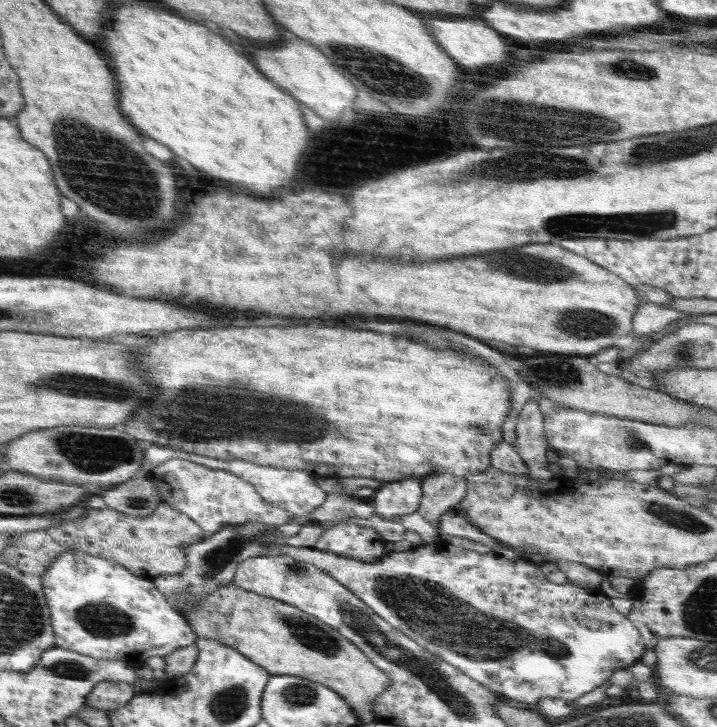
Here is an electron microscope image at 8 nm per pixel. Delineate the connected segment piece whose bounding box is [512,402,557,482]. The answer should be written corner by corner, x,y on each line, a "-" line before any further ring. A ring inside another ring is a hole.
528,402
518,415
516,440
512,443
512,447
528,465
530,478
534,481
548,482
557,471
547,462
548,444
543,422
544,415
538,407
538,402

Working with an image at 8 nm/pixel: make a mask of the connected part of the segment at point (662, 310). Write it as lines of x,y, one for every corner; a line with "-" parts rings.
642,300
640,306
636,308
630,335
636,337
637,334
654,333
666,328
672,321
680,317
681,312
669,305
660,305

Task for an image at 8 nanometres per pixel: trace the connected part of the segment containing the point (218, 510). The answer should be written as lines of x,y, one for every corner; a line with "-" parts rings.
173,458
155,468
144,469
142,475
154,482
161,501
178,510
180,514
192,518
206,534
216,533
225,525
260,522
266,526
282,526
296,518
294,514
264,502
264,498
247,480
228,471
210,469
193,461

